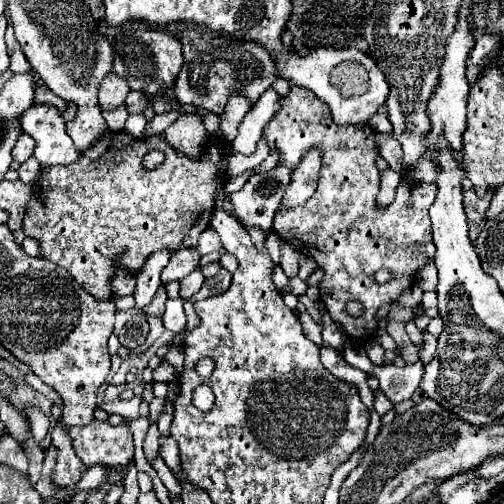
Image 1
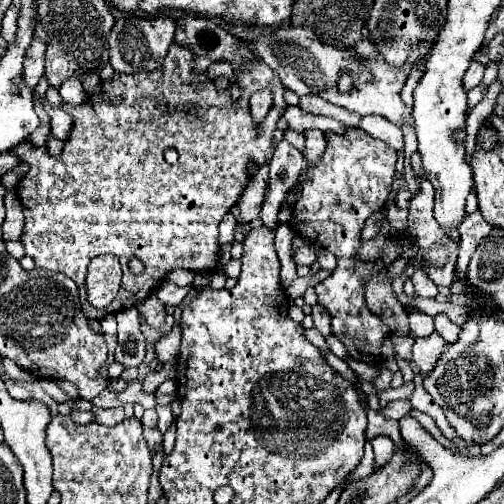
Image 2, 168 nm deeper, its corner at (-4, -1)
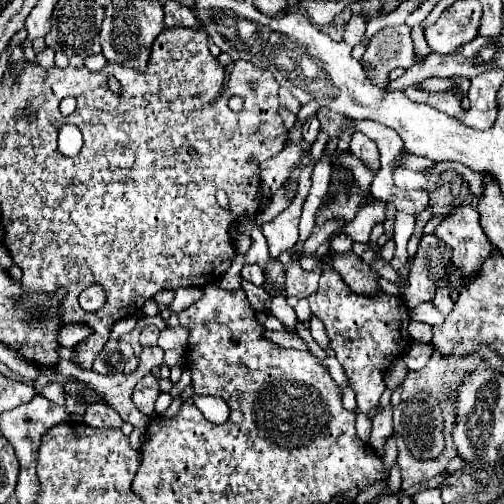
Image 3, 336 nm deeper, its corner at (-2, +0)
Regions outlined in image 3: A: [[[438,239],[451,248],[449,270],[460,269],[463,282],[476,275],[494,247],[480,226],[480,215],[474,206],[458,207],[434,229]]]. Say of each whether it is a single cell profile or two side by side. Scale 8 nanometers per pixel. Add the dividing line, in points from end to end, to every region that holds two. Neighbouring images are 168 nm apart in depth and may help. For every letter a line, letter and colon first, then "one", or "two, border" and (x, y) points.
A: one

